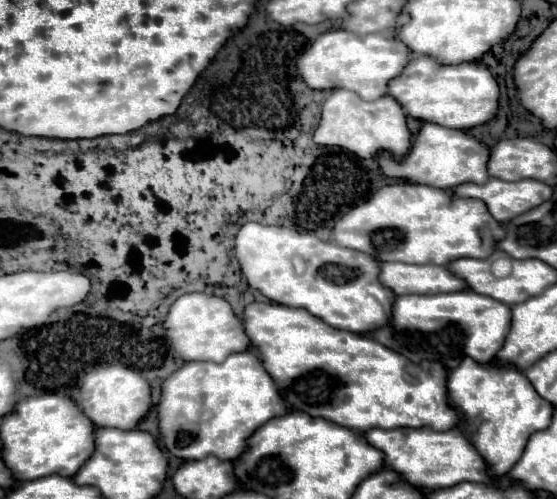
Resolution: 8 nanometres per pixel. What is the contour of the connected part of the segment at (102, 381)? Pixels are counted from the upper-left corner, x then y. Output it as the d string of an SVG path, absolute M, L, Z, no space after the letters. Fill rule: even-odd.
M98 366L88 372L80 384L78 406L98 428L118 428L134 430L152 406L152 394L148 380L126 366Z

